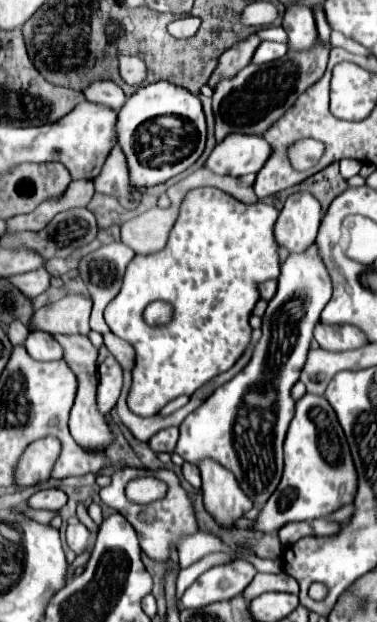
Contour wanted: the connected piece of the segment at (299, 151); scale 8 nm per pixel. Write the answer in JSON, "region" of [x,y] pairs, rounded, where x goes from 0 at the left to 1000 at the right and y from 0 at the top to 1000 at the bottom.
{"region":[[[836,223],[782,227],[761,240],[761,252],[782,275],[814,275],[814,272],[836,268],[846,262],[846,256],[857,252],[857,246],[862,246],[862,233]]]}

